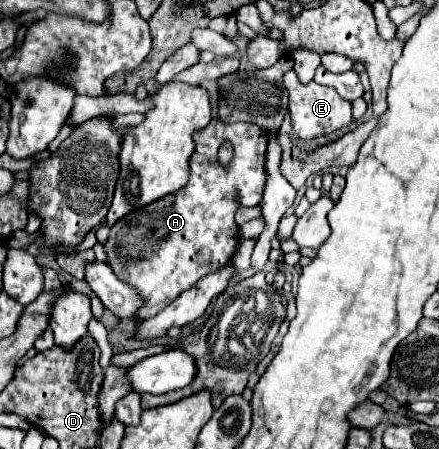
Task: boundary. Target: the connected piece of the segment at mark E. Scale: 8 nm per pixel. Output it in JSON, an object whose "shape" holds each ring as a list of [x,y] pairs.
{"shape":[[[288,70],[282,78],[286,90],[288,90],[288,102],[290,102],[290,116],[292,116],[292,128],[294,134],[302,140],[324,136],[330,130],[338,130],[346,124],[352,122],[352,112],[350,112],[350,102],[344,100],[334,88],[330,86],[320,86],[314,80],[308,84],[302,84],[296,76],[294,70]]]}

